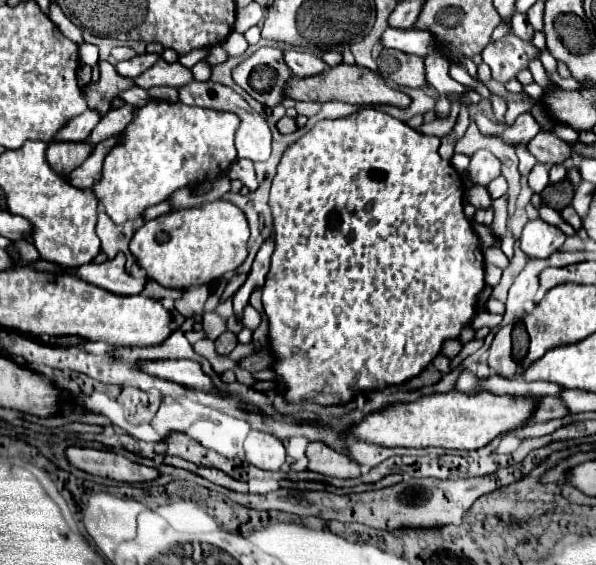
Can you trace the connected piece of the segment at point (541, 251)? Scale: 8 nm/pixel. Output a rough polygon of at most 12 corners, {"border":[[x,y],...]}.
{"border":[[541,219],[529,221],[519,237],[531,259],[559,251],[565,233]]}

